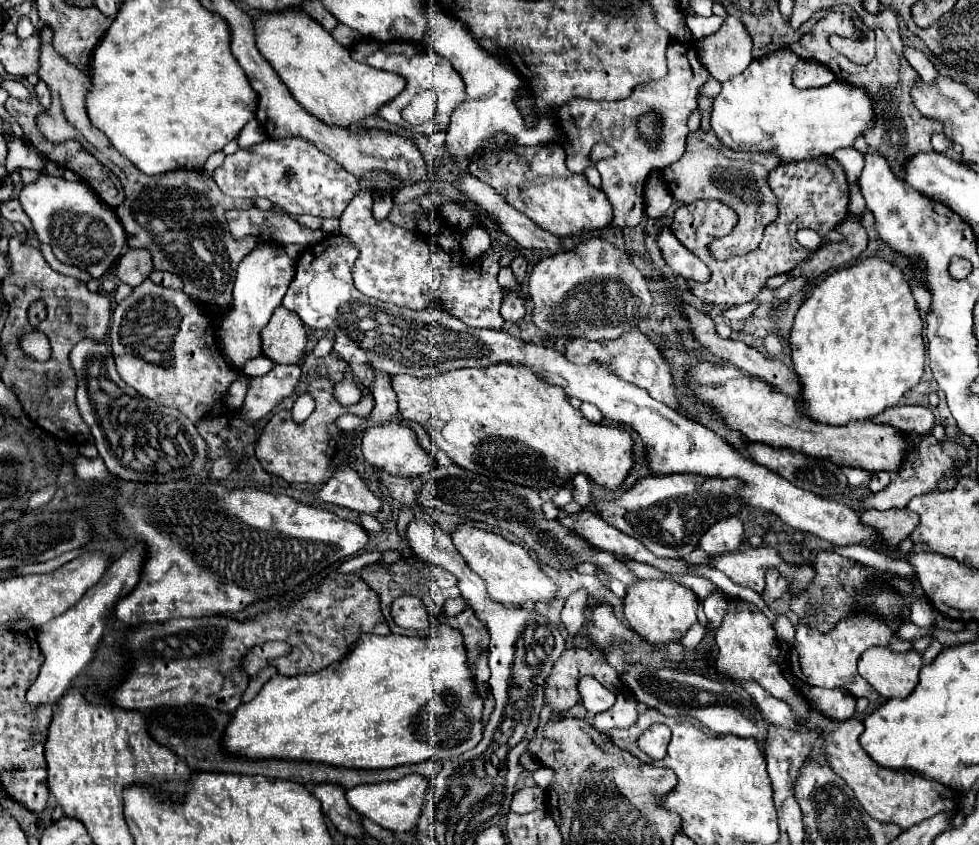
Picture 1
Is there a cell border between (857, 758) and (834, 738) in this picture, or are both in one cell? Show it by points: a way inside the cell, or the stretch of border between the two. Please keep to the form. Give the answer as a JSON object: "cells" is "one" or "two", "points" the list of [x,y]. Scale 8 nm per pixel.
{"cells":"one","points":[[845,755],[839,738]]}

